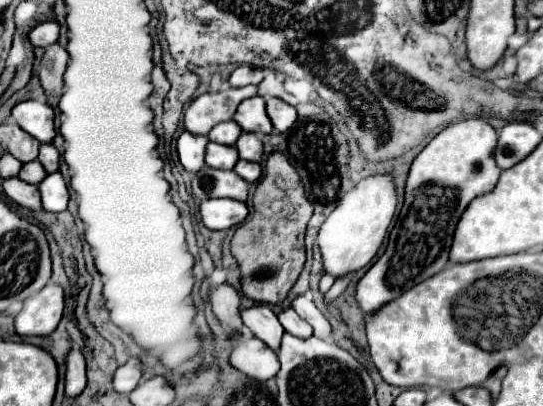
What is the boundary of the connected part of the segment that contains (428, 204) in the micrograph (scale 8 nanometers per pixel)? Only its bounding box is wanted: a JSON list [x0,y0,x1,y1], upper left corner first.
[357,118,501,312]

